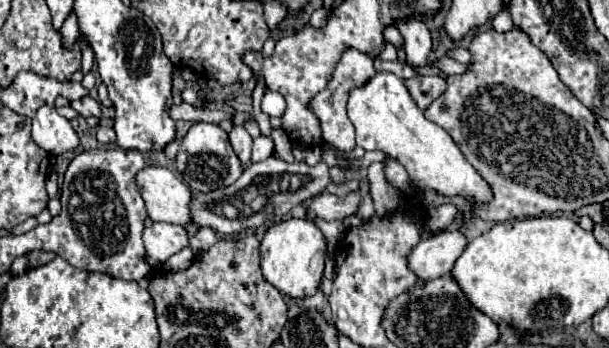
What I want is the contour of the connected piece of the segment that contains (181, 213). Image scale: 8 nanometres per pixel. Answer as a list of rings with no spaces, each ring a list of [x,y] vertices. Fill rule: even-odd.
[[[150,165],[136,173],[136,185],[152,221],[190,223],[190,189],[166,167]]]

